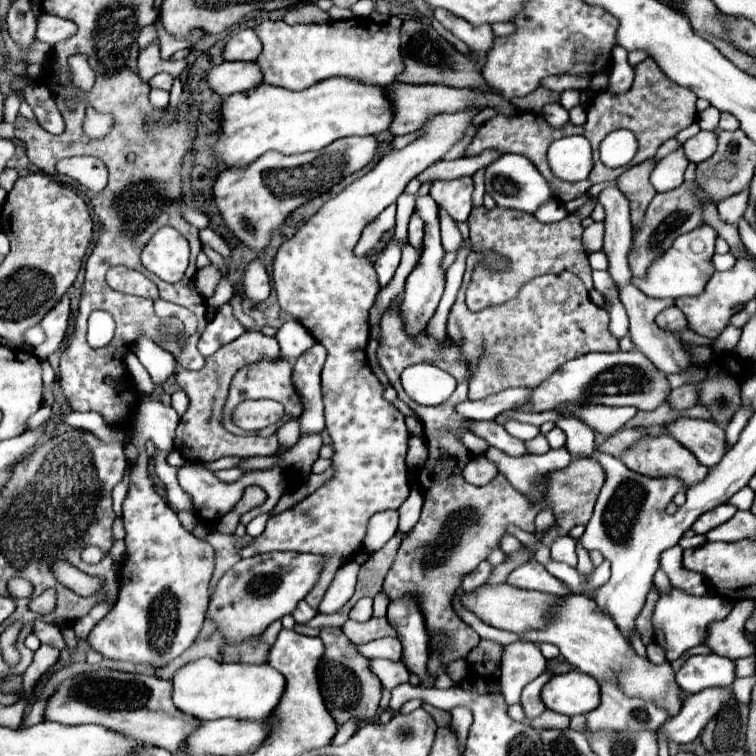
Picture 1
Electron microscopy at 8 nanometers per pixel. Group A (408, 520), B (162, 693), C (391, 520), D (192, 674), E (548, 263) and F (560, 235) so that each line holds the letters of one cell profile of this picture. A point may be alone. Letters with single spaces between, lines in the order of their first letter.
A
B
C
D
E F

